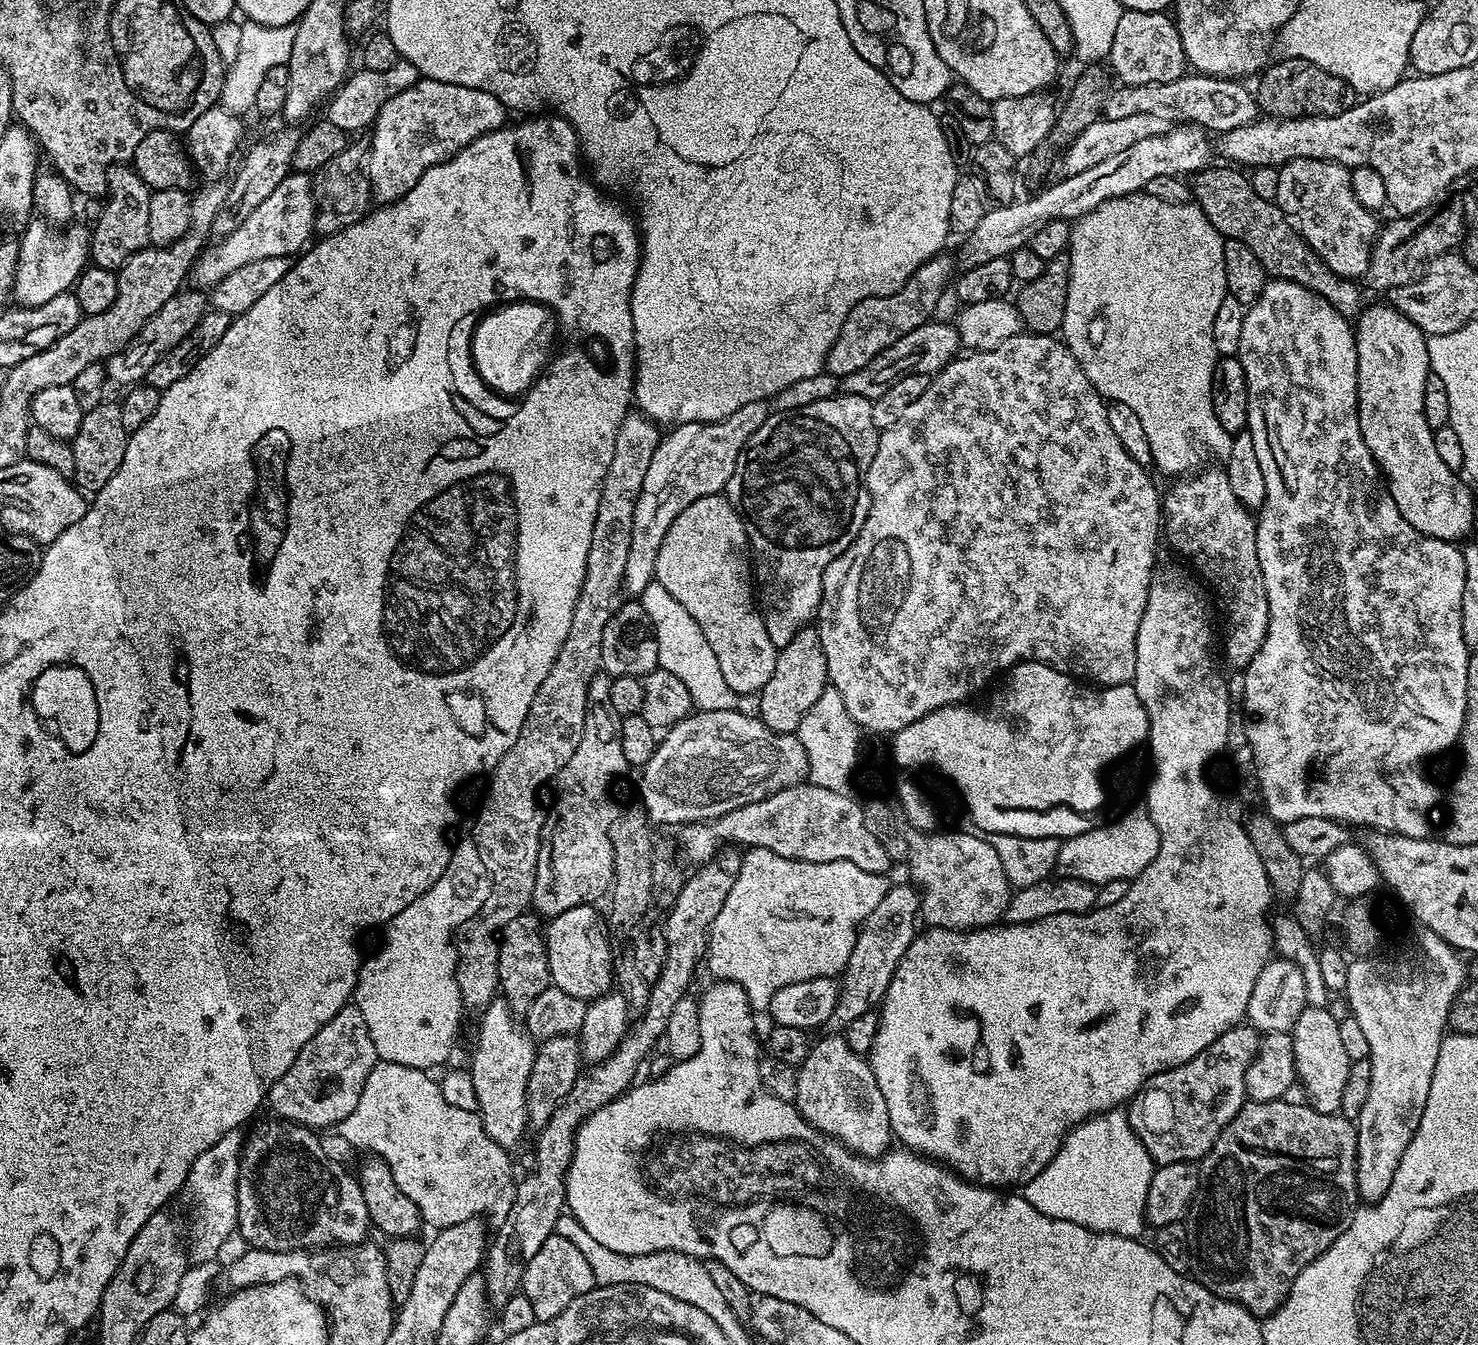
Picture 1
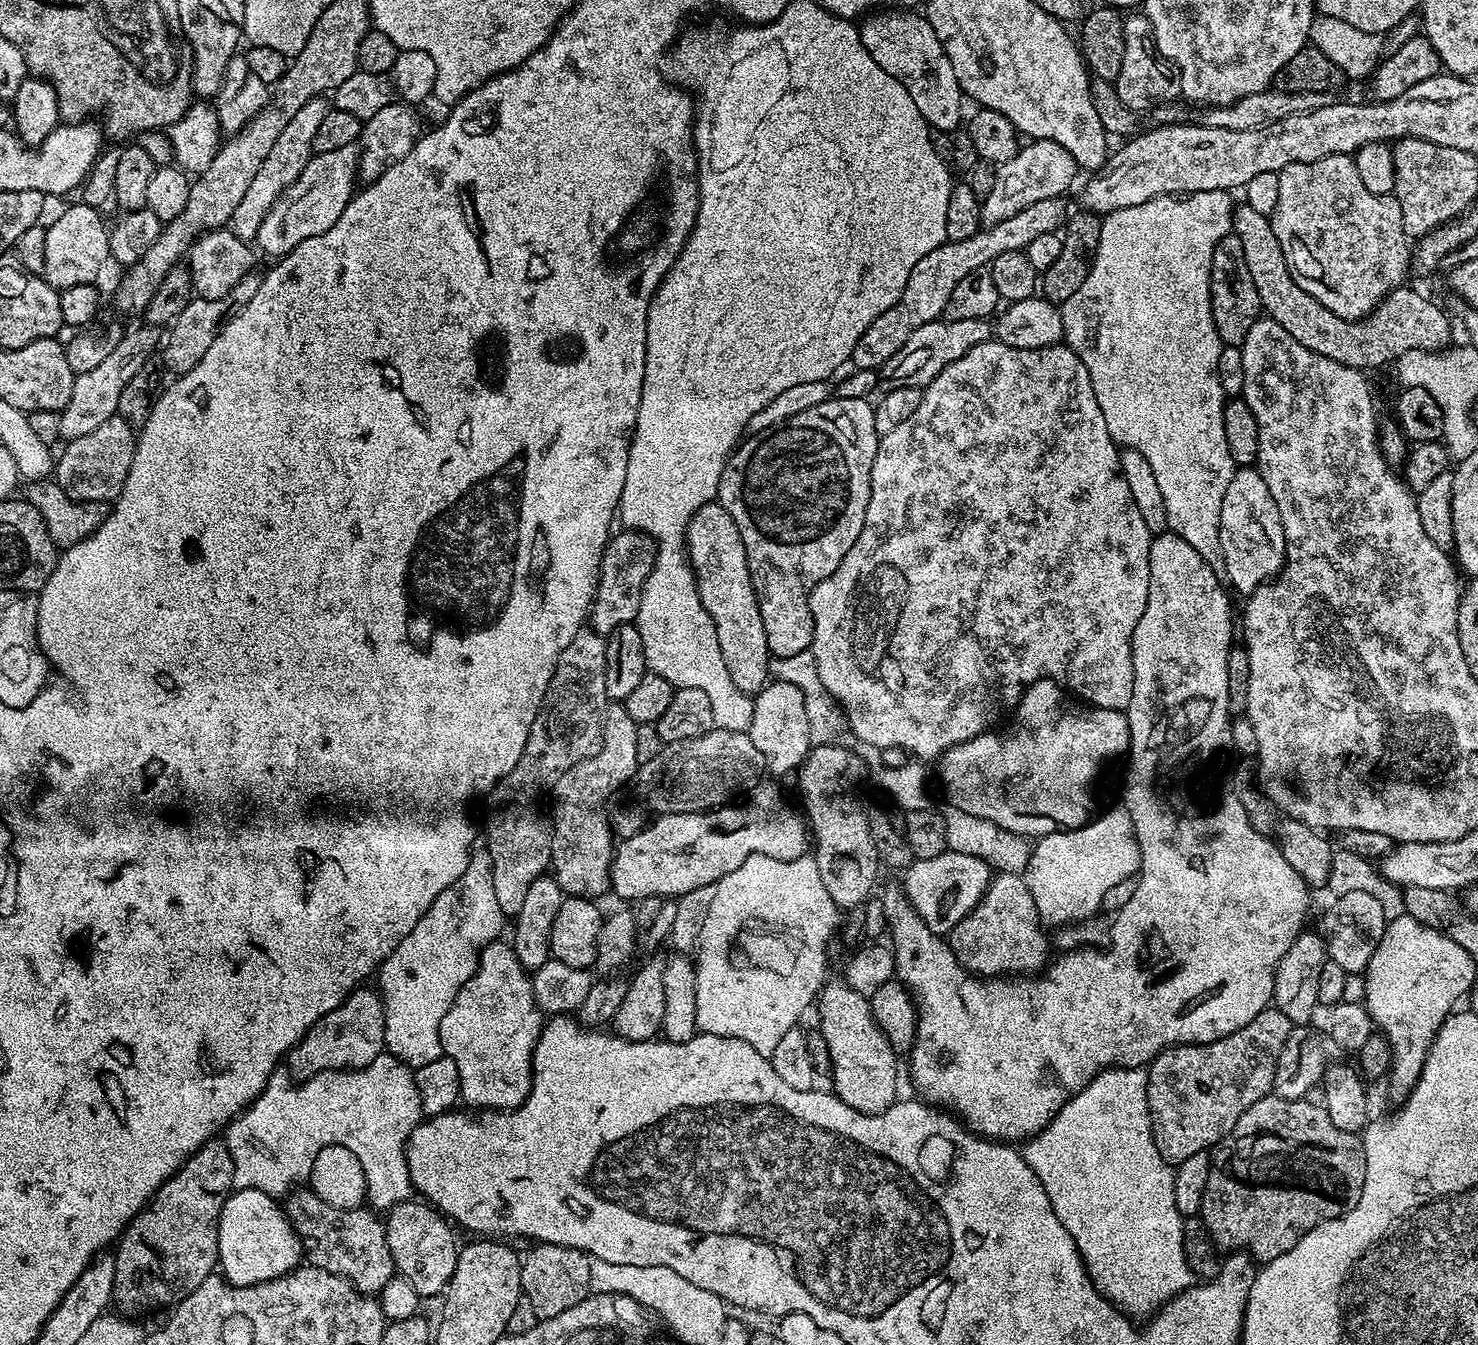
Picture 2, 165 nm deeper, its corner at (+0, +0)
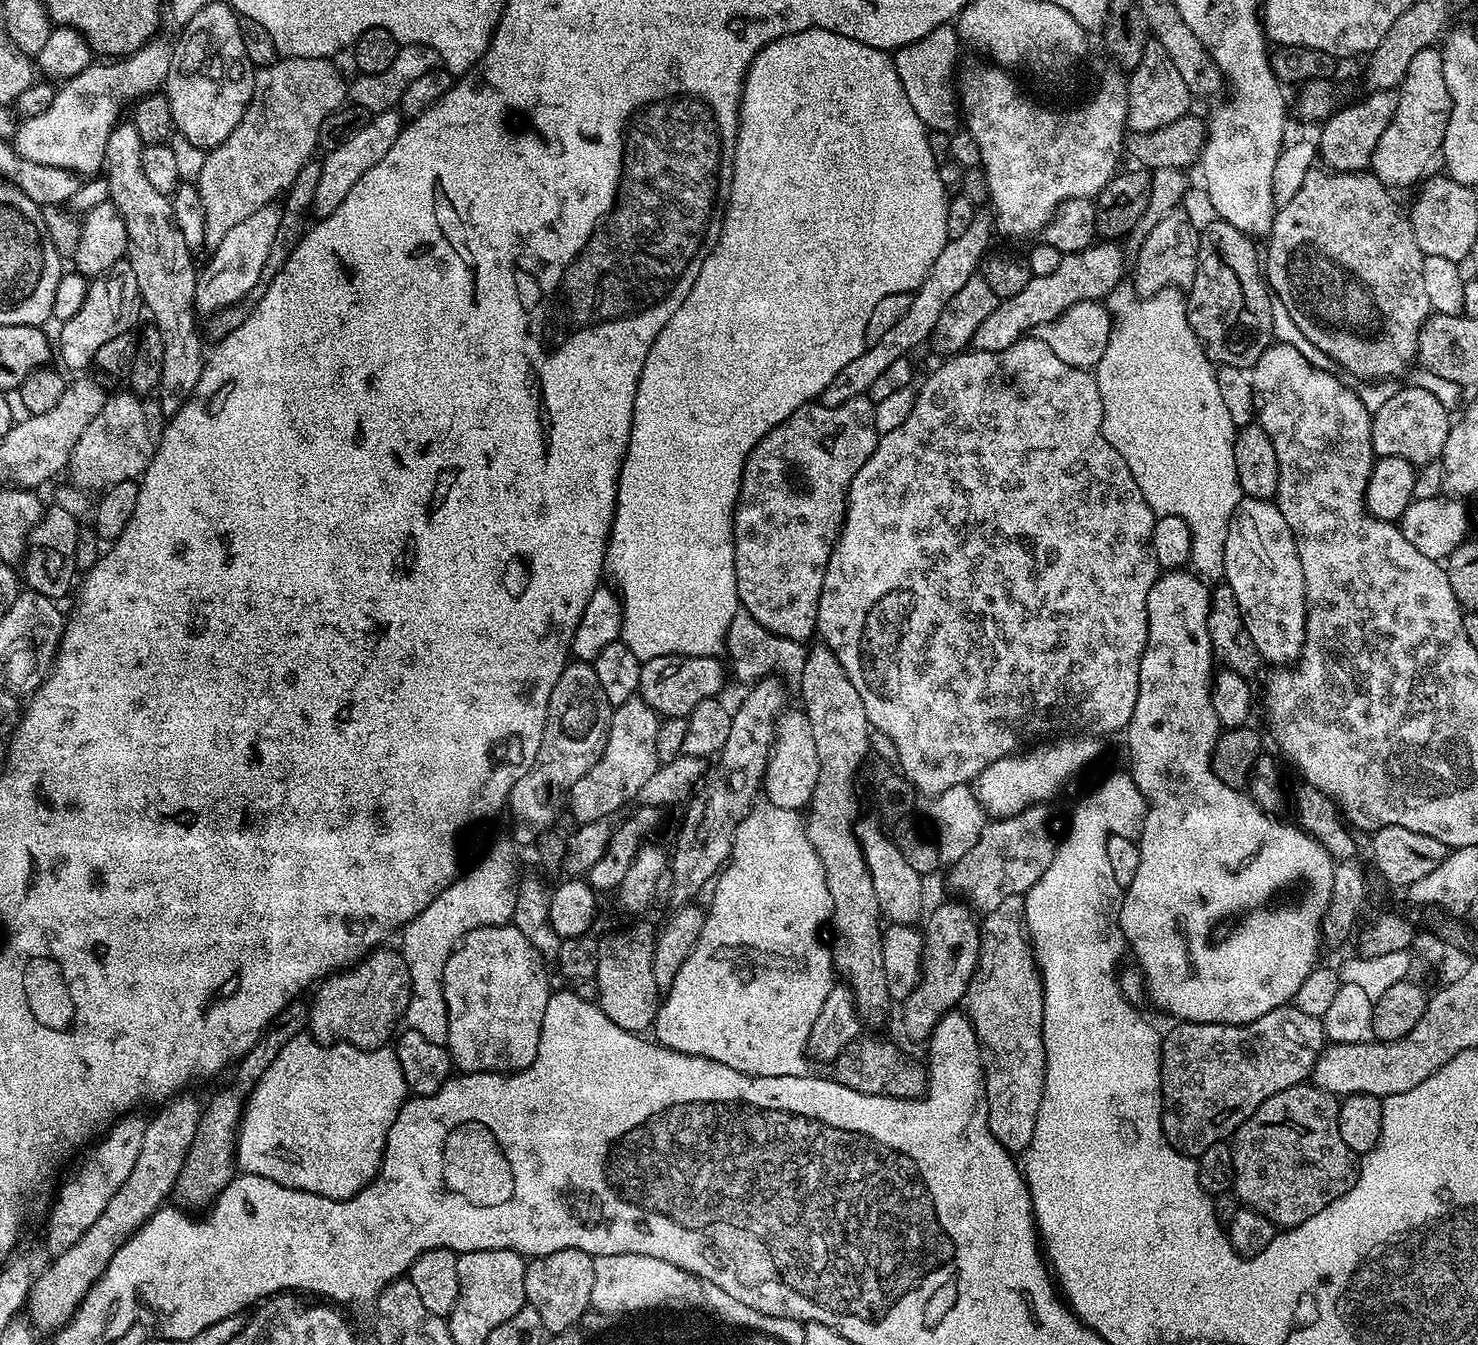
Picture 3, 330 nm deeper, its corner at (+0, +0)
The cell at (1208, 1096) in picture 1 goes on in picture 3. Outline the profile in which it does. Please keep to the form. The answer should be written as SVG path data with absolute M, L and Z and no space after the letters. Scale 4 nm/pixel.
M1295 1006L1275 1008L1270 1010L1270 1014L1262 1014L1262 1018L1254 1018L1254 1022L1249 1024L1189 1024L1187 1022L1176 1022L1173 1025L1168 1033L1166 1031L1163 1033L1160 1042L1160 1081L1162 1082L1162 1098L1164 1099L1162 1126L1168 1136L1168 1141L1193 1158L1199 1157L1200 1153L1205 1152L1211 1144L1227 1141L1232 1133L1236 1131L1236 1128L1242 1126L1242 1122L1246 1122L1246 1118L1250 1118L1250 1114L1254 1114L1254 1110L1258 1110L1258 1106L1262 1106L1262 1102L1266 1102L1266 1098L1270 1098L1295 1084L1305 1083L1311 1077L1316 1055L1323 1050L1326 1043L1321 1017L1302 1014L1302 1010L1298 1010Z

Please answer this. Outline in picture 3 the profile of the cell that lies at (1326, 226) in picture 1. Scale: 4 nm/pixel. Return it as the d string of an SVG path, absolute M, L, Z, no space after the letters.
M1313 170L1309 172L1306 182L1302 182L1298 194L1294 194L1294 198L1290 198L1290 202L1279 205L1277 214L1272 219L1272 231L1266 240L1268 256L1266 252L1266 259L1262 264L1263 271L1266 273L1266 283L1275 296L1282 298L1283 305L1290 310L1290 315L1294 318L1298 330L1304 335L1305 341L1311 346L1313 344L1318 351L1325 352L1334 363L1341 364L1346 371L1360 376L1356 378L1361 381L1400 378L1404 371L1407 373L1417 363L1416 351L1420 345L1420 332L1429 316L1433 315L1430 298L1426 290L1426 282L1424 281L1425 255L1420 251L1418 242L1414 238L1412 222L1406 215L1405 209L1403 212L1396 205L1396 200L1392 197L1395 195L1384 187L1384 183L1377 176L1373 176L1367 171L1323 171Z

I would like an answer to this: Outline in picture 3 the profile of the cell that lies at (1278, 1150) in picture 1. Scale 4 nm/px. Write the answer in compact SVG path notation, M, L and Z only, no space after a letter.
M1311 1082L1295 1084L1266 1098L1266 1102L1262 1102L1262 1106L1258 1106L1258 1110L1254 1110L1230 1137L1232 1188L1241 1205L1270 1218L1277 1229L1287 1230L1306 1222L1306 1218L1314 1218L1318 1210L1342 1198L1356 1181L1358 1156L1342 1142L1342 1134L1338 1134L1339 1109L1337 1097Z

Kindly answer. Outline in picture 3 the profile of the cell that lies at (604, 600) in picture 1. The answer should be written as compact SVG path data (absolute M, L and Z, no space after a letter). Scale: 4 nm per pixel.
M573 659L564 665L558 682L554 682L554 690L550 690L542 746L536 761L531 770L512 784L506 797L506 812L512 815L516 836L522 843L531 845L540 832L558 820L556 807L562 804L559 792L571 790L574 782L598 762L604 739L608 736L612 710L613 705L608 703L606 694L602 694L602 686L598 686L598 674L591 663Z

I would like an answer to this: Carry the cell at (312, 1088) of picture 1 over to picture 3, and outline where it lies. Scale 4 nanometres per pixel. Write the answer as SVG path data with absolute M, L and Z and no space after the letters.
M381 946L363 960L321 979L315 992L306 1025L312 1039L321 1044L339 1042L356 1048L382 1048L393 1039L396 1023L404 1020L404 1011L412 997L412 983L399 951L392 949L391 952L388 946Z

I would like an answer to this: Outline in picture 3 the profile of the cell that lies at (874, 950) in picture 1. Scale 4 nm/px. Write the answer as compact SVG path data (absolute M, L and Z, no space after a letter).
M1047 803L1031 804L1026 810L1022 810L1013 816L1001 816L992 818L985 823L980 840L966 854L962 856L957 864L951 865L948 876L948 884L953 888L957 897L963 898L977 913L987 914L990 910L995 910L1005 898L1011 896L1023 896L1046 874L1046 866L1056 853L1057 837L1052 837L1052 828L1048 825Z

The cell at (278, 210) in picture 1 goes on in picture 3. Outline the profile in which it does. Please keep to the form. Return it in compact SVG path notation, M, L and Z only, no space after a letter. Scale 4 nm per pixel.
M399 111L375 113L369 119L367 126L358 130L350 138L346 138L346 142L342 142L325 155L328 157L320 164L320 181L314 205L317 217L323 218L334 214L334 210L338 210L338 206L342 206L342 198L346 198L346 194L350 194L354 182L358 182L358 178L362 178L362 174L366 174L366 170L370 170L370 166L375 166L377 162L382 162L382 158L386 158L386 150L390 150L390 146L394 146L401 127L402 116Z

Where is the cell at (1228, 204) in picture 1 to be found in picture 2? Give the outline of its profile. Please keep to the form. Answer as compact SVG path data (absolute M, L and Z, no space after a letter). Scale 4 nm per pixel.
M1241 203L1232 213L1232 232L1242 242L1242 250L1246 250L1246 266L1250 270L1250 278L1254 278L1254 290L1258 290L1260 307L1266 313L1267 319L1278 322L1294 342L1302 342L1306 350L1314 350L1314 354L1330 358L1334 362L1342 362L1342 366L1369 370L1380 368L1383 364L1391 365L1400 359L1406 350L1443 350L1453 343L1452 324L1448 316L1432 300L1427 300L1420 292L1415 292L1409 286L1395 288L1394 291L1378 307L1360 320L1347 320L1334 310L1326 310L1318 298L1310 298L1302 286L1298 286L1296 276L1291 266L1286 262L1286 254L1282 254L1282 246L1278 238L1274 238L1272 221L1267 216L1258 214L1258 210L1250 210L1250 206Z

